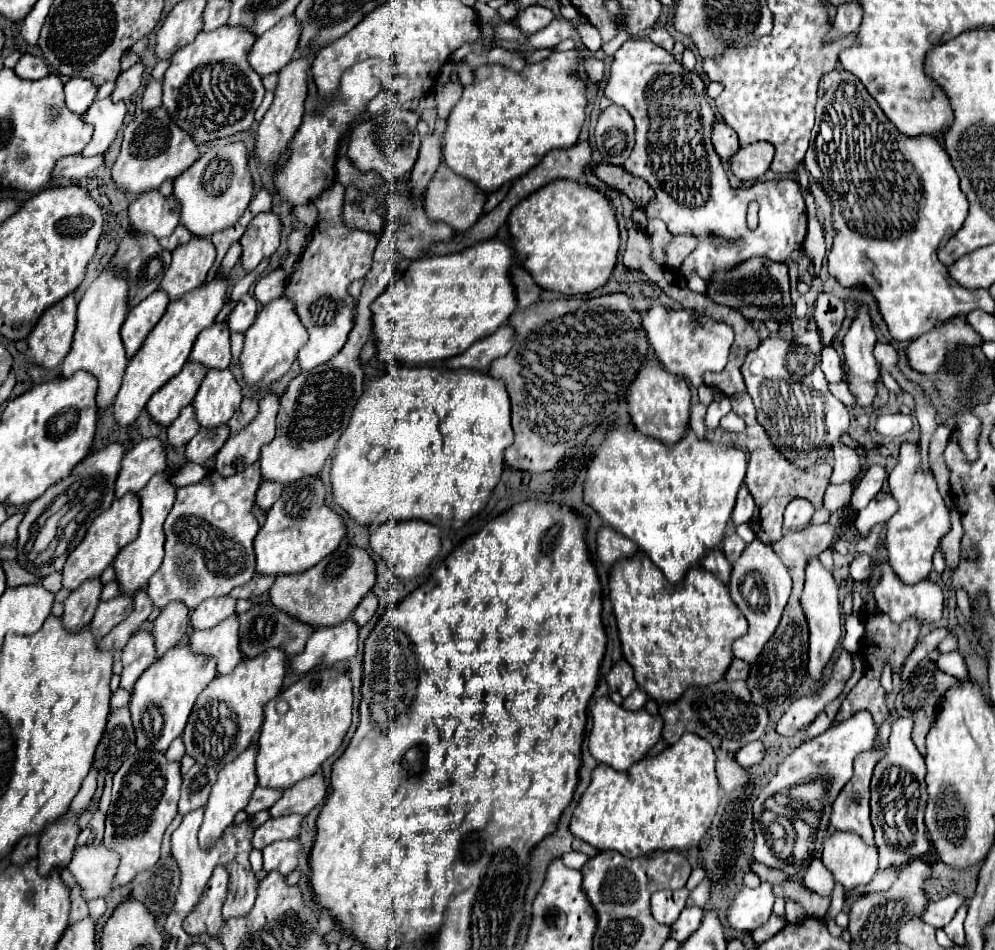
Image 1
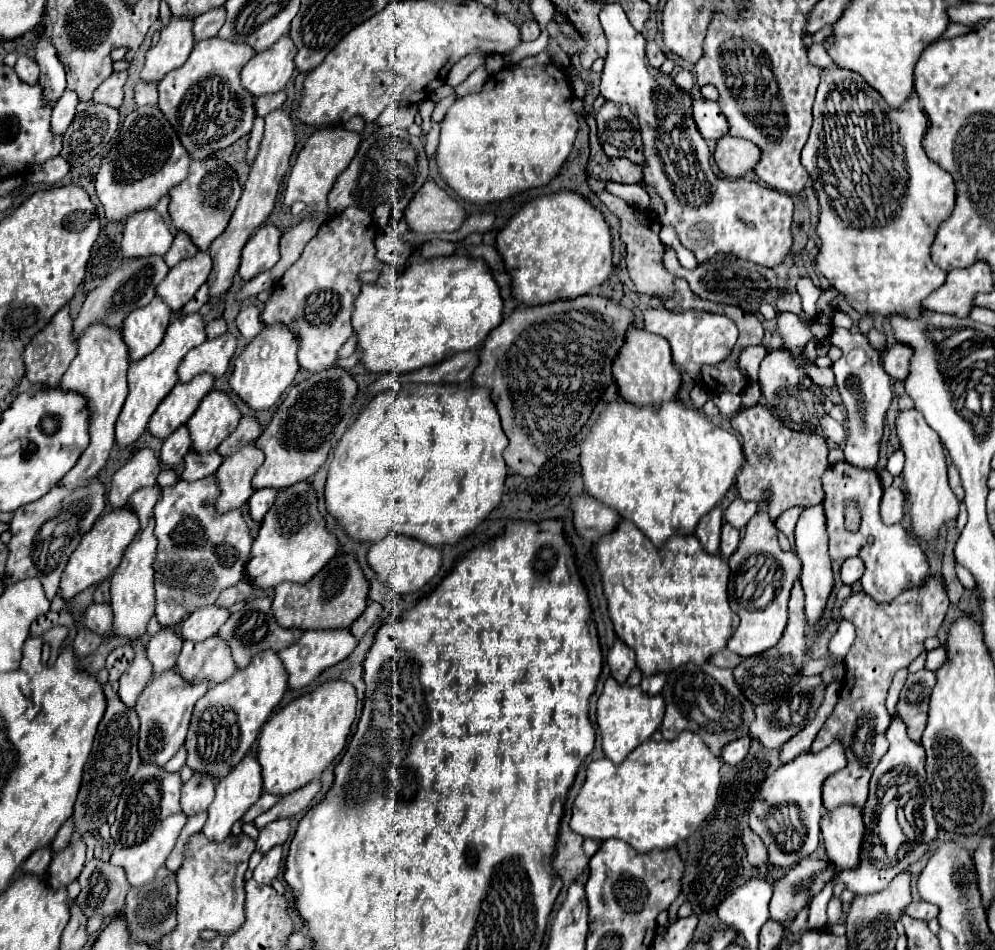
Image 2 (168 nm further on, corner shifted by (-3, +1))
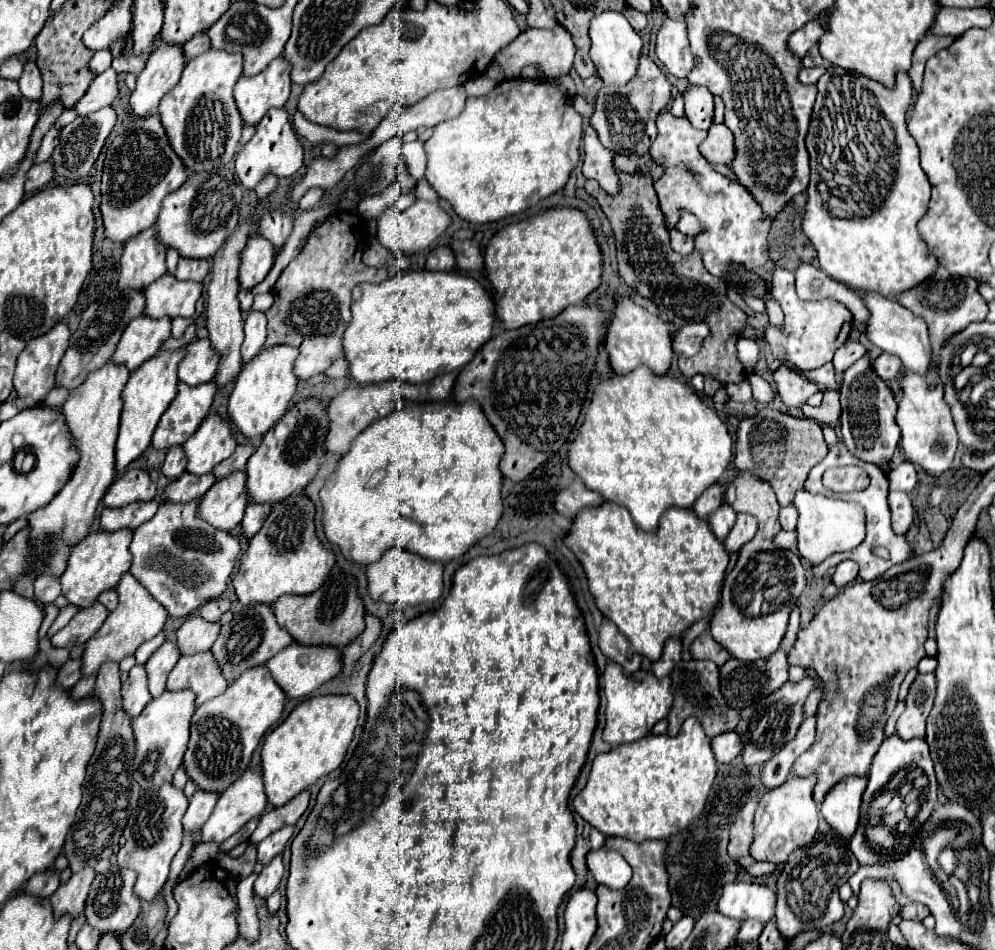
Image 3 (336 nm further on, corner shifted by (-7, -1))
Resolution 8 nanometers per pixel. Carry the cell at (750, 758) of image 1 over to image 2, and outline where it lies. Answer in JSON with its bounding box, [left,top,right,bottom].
[721,737,751,765]

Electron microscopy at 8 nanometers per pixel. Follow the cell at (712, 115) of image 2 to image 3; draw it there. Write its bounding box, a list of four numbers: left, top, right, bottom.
[683,87,713,129]

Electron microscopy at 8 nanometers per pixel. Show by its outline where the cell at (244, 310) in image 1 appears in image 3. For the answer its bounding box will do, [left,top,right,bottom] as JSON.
[241,311,267,363]

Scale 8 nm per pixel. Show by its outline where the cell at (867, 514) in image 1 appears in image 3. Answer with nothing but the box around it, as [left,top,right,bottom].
[889,491,915,535]

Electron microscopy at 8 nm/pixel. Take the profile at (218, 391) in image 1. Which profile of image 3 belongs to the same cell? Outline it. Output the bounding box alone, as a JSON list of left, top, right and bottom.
[181,415,237,475]

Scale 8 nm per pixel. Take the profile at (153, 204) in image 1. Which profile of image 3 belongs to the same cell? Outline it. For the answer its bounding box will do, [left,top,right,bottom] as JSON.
[119,227,167,289]

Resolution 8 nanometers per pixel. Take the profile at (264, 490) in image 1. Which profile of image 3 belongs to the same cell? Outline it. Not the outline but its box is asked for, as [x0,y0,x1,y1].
[241,503,271,539]

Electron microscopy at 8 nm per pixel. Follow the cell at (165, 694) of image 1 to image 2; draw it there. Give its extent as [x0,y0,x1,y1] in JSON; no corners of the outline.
[135,669,211,767]

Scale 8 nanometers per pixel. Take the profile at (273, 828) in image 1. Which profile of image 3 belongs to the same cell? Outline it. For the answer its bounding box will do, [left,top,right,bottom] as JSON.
[257,827,295,865]

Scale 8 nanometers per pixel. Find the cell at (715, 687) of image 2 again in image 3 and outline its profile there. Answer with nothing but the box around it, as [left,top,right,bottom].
[667,661,739,737]

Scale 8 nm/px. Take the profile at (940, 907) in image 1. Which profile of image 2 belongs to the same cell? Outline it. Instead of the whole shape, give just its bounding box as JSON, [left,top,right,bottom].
[905,901,939,921]

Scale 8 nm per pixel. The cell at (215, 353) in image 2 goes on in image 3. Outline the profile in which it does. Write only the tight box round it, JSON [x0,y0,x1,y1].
[179,339,219,385]

